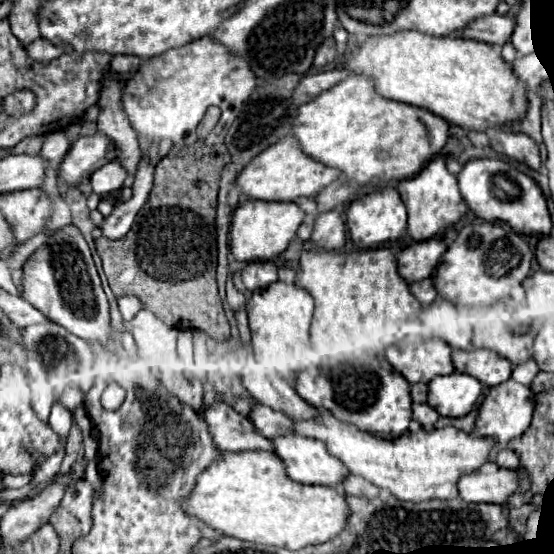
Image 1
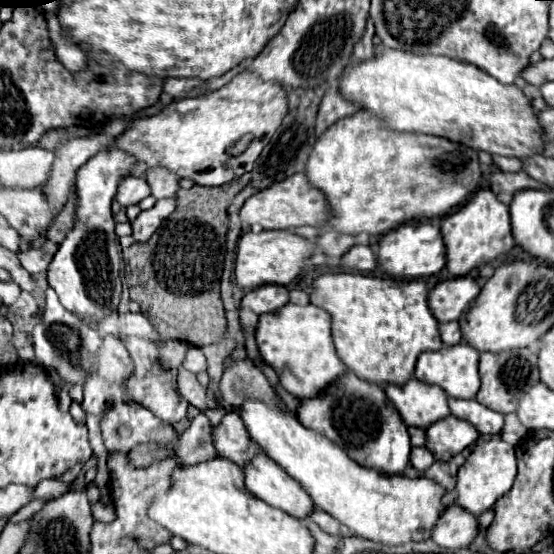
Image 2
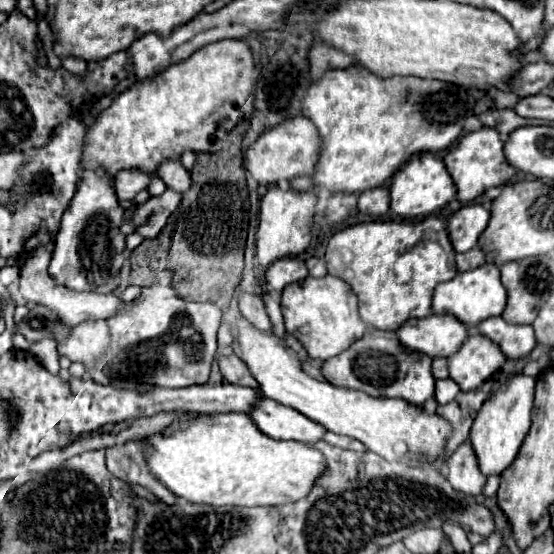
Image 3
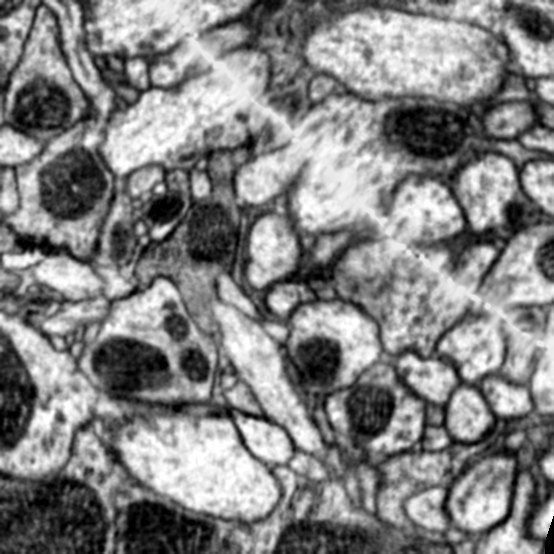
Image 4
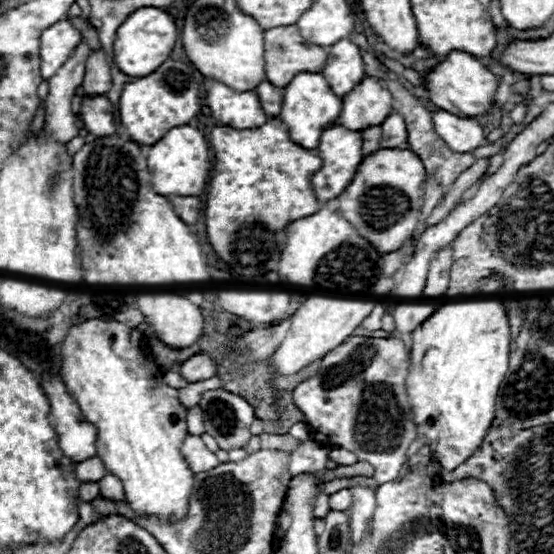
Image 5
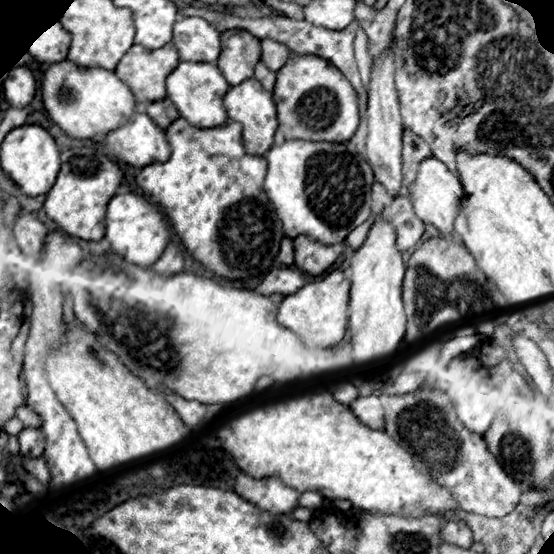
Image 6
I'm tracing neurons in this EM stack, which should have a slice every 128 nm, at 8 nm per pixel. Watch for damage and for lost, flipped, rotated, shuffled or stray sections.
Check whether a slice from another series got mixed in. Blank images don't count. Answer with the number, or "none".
none

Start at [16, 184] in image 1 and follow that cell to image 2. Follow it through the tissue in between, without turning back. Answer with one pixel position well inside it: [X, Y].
[25, 168]

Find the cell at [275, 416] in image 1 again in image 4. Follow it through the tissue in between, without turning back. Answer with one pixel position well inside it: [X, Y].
[3, 393]

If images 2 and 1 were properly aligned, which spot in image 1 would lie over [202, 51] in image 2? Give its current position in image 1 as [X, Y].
[135, 29]

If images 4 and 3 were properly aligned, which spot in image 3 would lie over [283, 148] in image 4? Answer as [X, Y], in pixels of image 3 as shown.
[271, 122]

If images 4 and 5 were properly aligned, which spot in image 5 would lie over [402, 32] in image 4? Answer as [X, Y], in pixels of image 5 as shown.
[15, 218]

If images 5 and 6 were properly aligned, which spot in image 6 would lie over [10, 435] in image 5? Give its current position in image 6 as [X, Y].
[218, 541]

